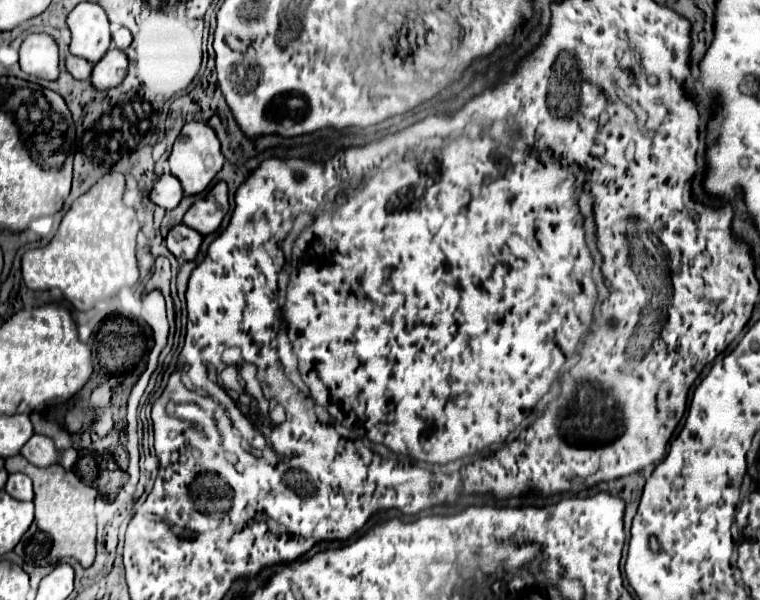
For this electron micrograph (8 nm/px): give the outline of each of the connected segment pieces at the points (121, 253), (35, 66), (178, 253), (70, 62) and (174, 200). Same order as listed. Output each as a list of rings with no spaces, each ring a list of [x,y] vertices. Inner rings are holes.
[[[120,172],[104,174],[88,192],[78,196],[70,210],[64,214],[54,238],[48,246],[28,250],[22,256],[22,276],[30,290],[52,290],[58,288],[62,294],[74,304],[76,310],[90,310],[98,300],[114,296],[122,286],[132,286],[138,282],[138,266],[136,266],[136,234],[140,230],[140,222],[136,218],[134,208],[128,208],[122,202],[124,194],[124,176]]]
[[[34,32],[28,34],[20,46],[20,68],[26,74],[56,80],[60,74],[60,56],[58,56],[58,42],[50,34]],[[36,38],[42,38],[36,44]]]
[[[176,224],[176,228],[170,228],[166,236],[168,250],[180,260],[194,260],[194,256],[198,254],[200,242],[202,242],[202,234],[184,224]]]
[[[68,56],[68,58],[66,58],[66,68],[68,68],[68,72],[70,72],[76,80],[90,80],[90,78],[92,78],[92,68],[94,68],[94,64],[90,64],[88,60],[78,58],[78,56]]]
[[[164,172],[162,176],[158,176],[154,180],[150,200],[156,206],[160,206],[164,210],[172,210],[180,204],[182,198],[184,198],[184,192],[180,188],[180,180],[176,180],[176,176],[172,176],[170,172]]]

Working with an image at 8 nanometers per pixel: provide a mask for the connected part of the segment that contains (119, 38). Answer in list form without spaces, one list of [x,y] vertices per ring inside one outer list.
[[[116,28],[116,30],[112,32],[112,40],[116,42],[116,46],[120,46],[122,50],[126,50],[128,44],[132,42],[132,34],[130,34],[130,30],[126,30],[126,28]]]

